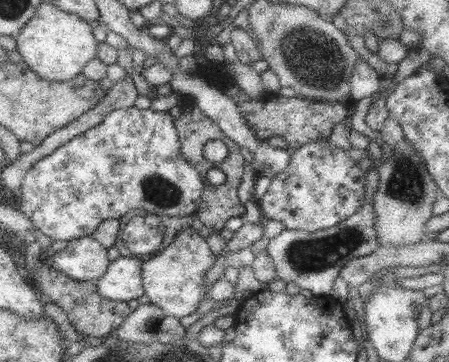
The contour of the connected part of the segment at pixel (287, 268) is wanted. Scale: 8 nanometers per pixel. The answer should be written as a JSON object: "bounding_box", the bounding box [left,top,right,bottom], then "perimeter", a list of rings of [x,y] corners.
{"bounding_box":[266,203,378,295],"perimeter":[[[364,203],[356,213],[333,227],[312,233],[301,230],[280,231],[266,245],[266,254],[272,259],[275,277],[286,285],[293,283],[307,294],[329,295],[332,281],[339,276],[340,269],[350,260],[363,257],[378,247],[374,230],[373,203]]]}

